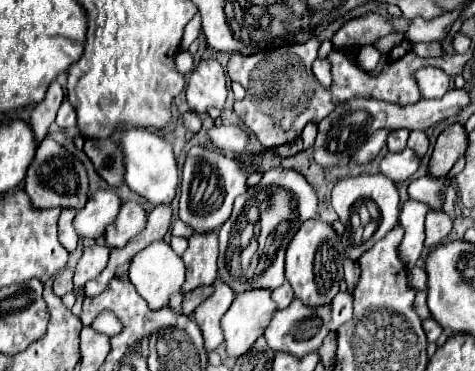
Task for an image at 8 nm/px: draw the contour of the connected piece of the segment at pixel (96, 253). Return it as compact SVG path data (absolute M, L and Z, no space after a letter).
M107 246L85 248L83 256L75 266L75 286L83 288L89 280L97 278L97 274L101 274L101 270L107 266L107 258L109 258Z

